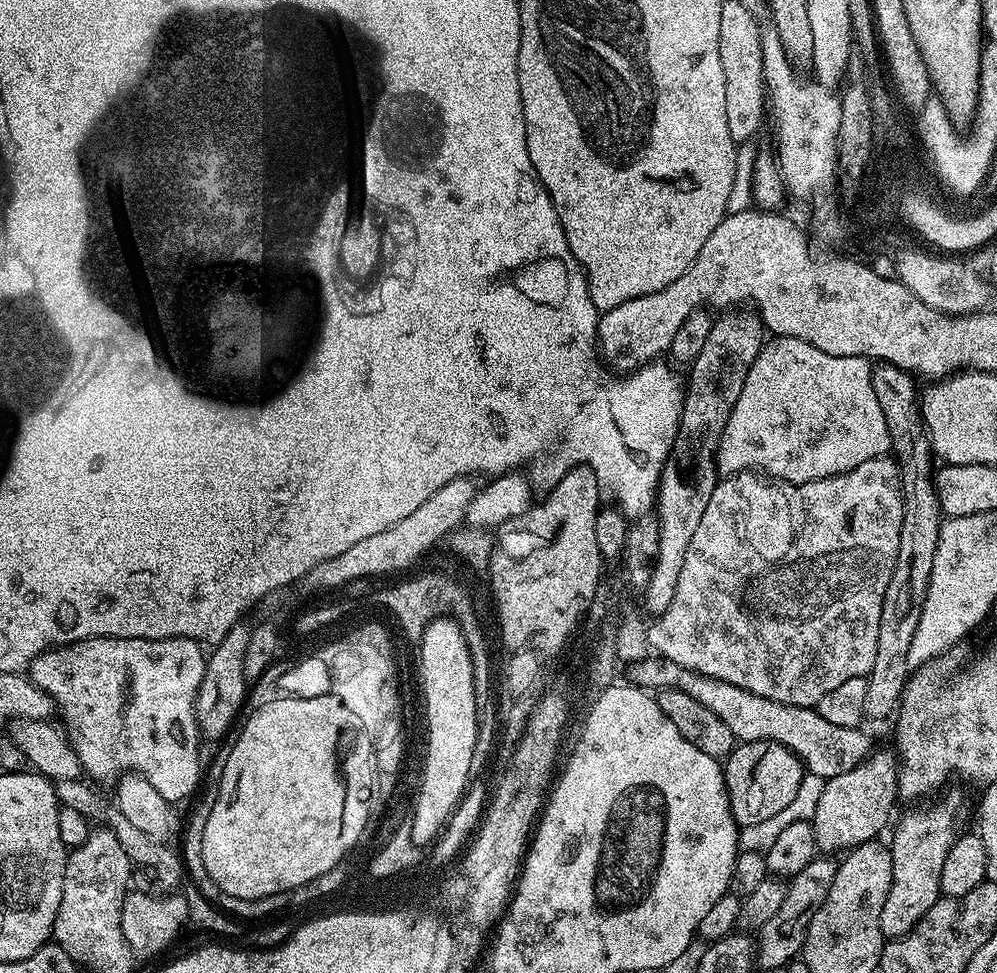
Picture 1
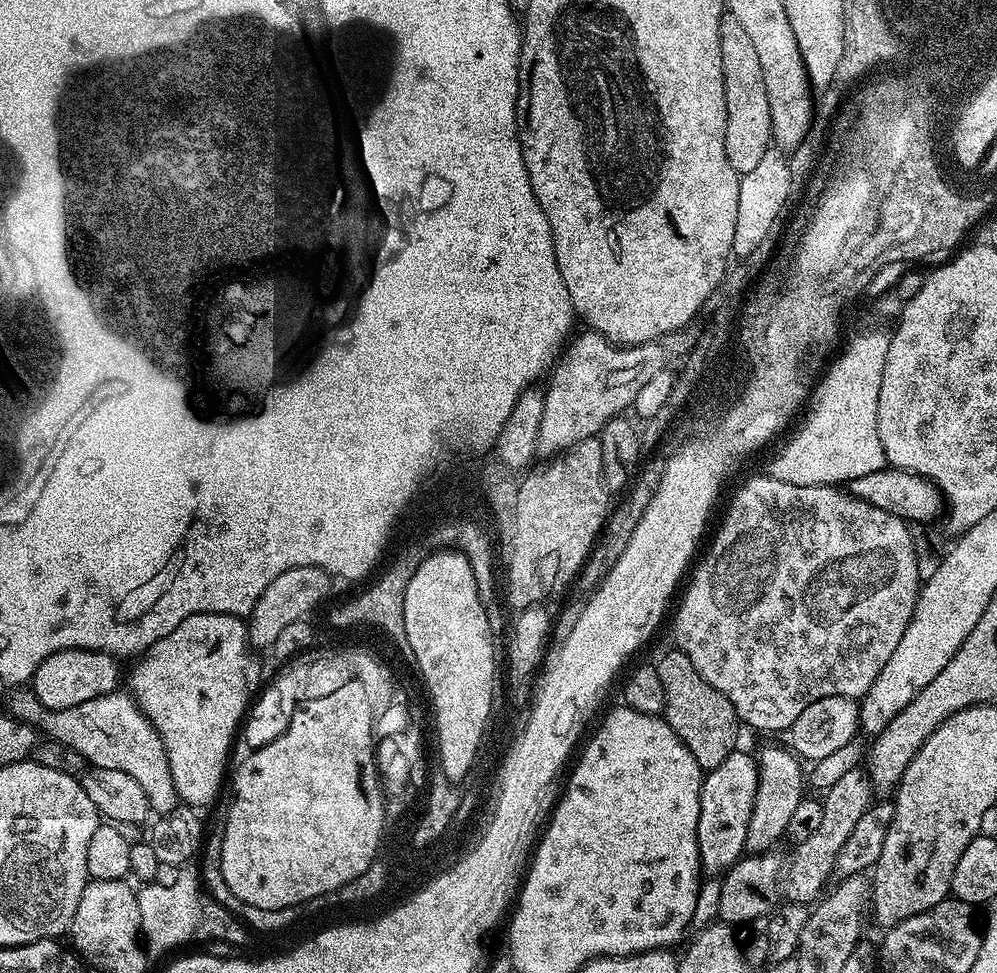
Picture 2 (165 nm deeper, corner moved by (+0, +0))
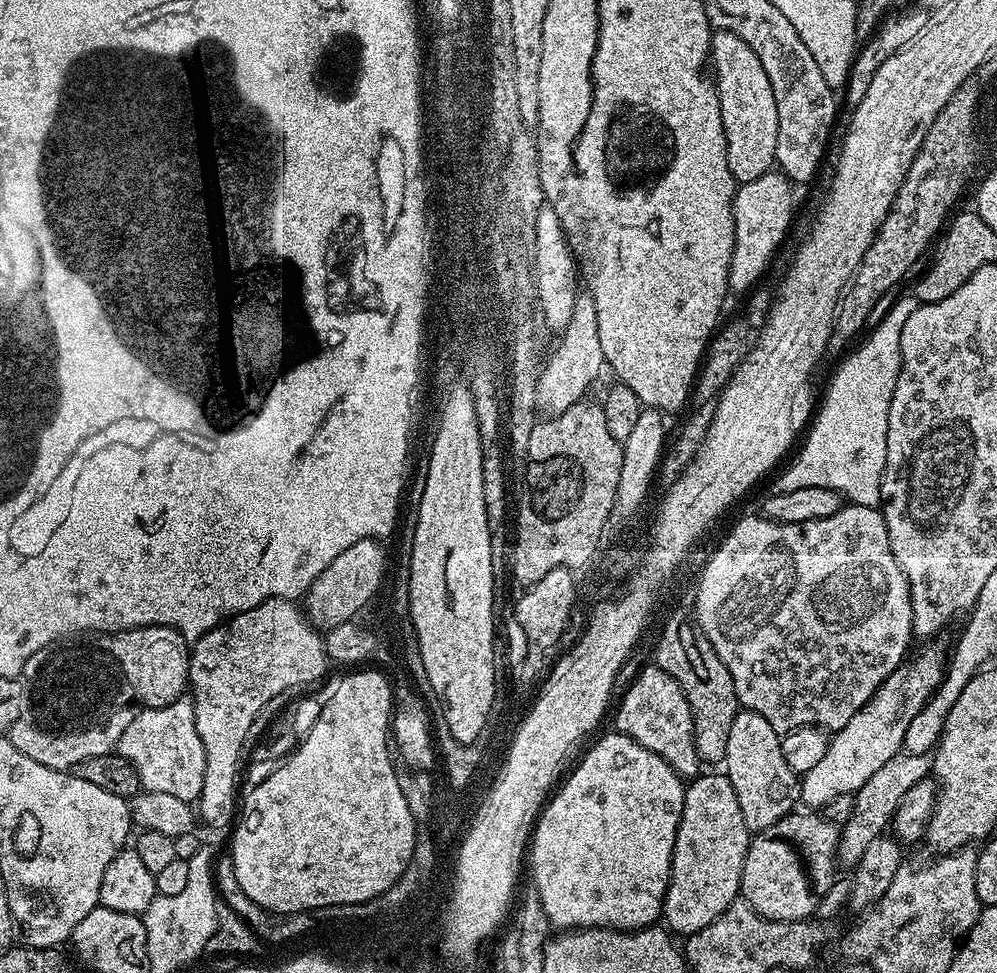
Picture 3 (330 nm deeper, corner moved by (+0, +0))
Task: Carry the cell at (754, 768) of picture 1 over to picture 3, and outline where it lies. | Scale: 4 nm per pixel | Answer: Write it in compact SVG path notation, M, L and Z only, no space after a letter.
M695 777L684 789L682 818L674 838L672 876L664 895L662 920L677 937L687 938L702 930L702 926L710 926L730 902L738 899L749 843L750 833L746 822L742 822L738 794L734 794L728 777Z

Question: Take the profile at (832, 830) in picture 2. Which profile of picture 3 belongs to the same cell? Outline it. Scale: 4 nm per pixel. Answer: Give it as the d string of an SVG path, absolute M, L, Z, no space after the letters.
M901 750L890 762L879 768L875 774L854 794L852 801L852 813L847 822L839 829L838 843L834 853L835 859L840 860L848 867L855 869L856 863L862 858L866 846L874 842L874 838L885 835L886 829L892 823L892 815L898 810L898 806L906 798L910 786L914 786L920 780L929 779L932 770L932 761L928 756L910 754Z

